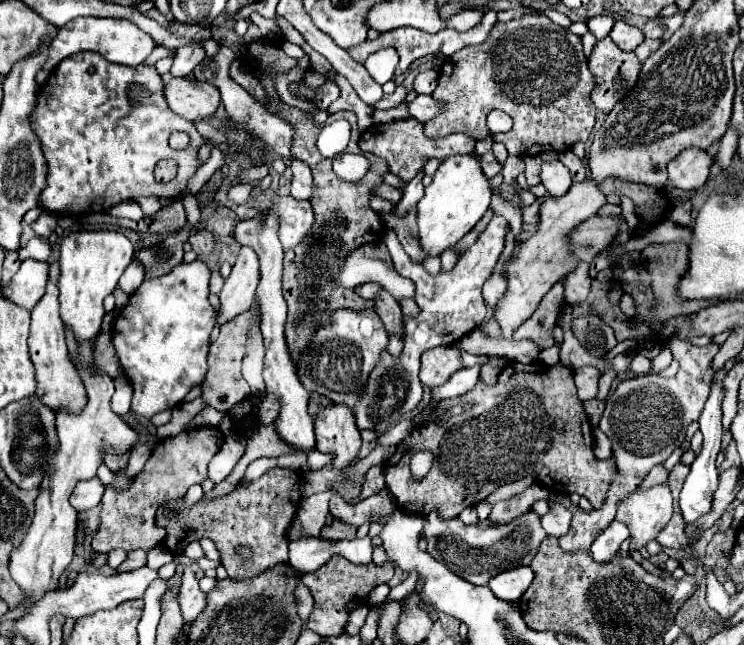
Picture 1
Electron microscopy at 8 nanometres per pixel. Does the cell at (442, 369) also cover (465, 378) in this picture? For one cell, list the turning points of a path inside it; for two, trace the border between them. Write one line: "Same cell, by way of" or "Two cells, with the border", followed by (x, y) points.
Two cells, with the border (429, 390), (441, 387), (456, 371), (463, 368)

